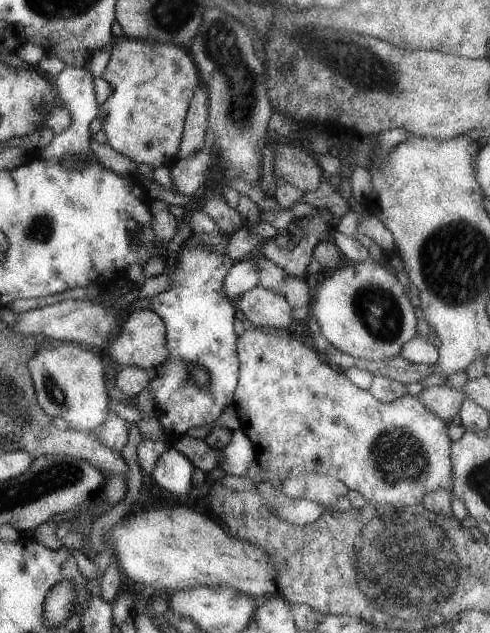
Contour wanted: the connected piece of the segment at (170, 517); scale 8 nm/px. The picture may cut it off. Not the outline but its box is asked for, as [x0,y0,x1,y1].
[103,506,278,602]

